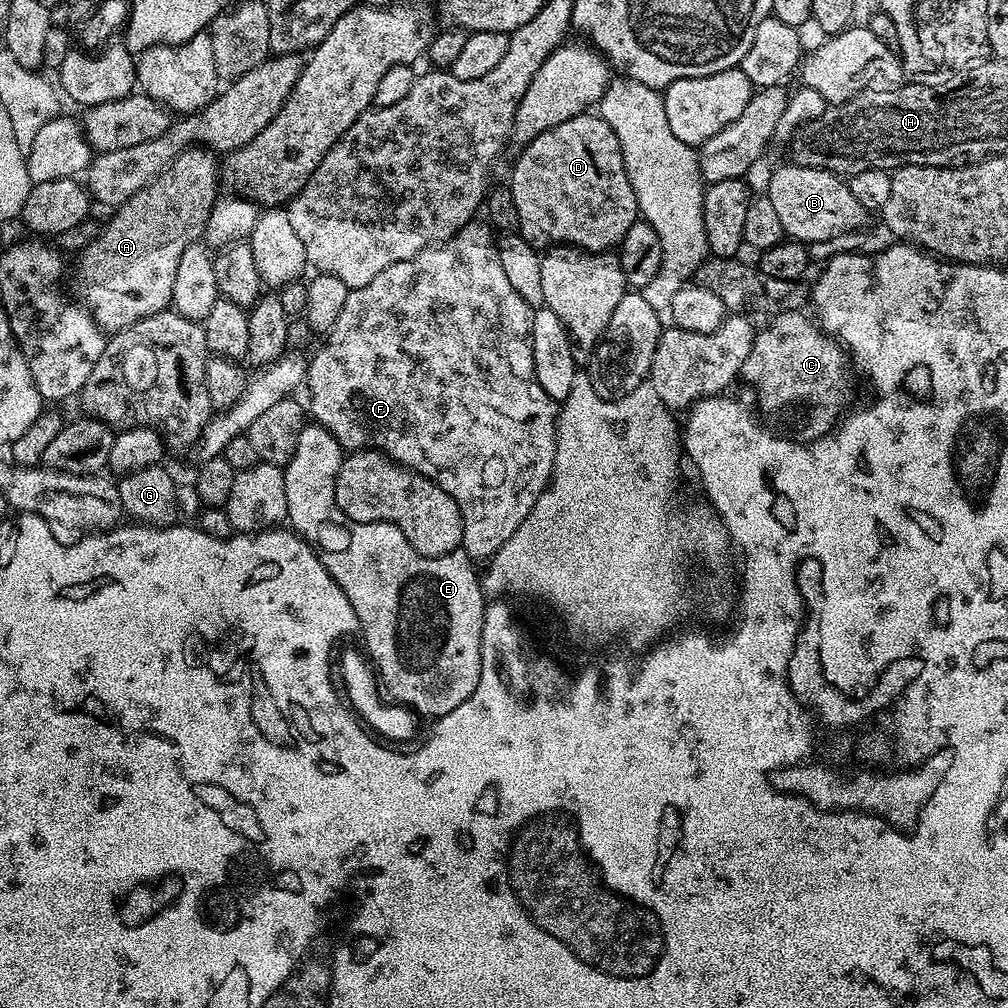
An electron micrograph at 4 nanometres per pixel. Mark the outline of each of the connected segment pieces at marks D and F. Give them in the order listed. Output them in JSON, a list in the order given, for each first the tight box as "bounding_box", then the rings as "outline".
[{"bounding_box":[510,114,640,252],"outline":[[[581,114],[566,122],[558,122],[558,126],[533,136],[523,147],[512,168],[510,181],[514,204],[518,206],[519,235],[525,236],[540,250],[571,246],[583,248],[585,252],[606,252],[624,241],[630,226],[634,226],[638,218],[640,207],[636,201],[636,190],[628,177],[616,131],[603,116]]]},{"bounding_box":[306,222,558,562],"outline":[[[469,222],[460,229],[454,236],[449,236],[447,240],[437,243],[435,246],[429,246],[421,250],[414,258],[403,260],[402,262],[394,262],[394,266],[386,266],[386,270],[382,270],[382,274],[378,274],[369,284],[364,284],[361,288],[351,289],[346,298],[346,306],[342,306],[342,314],[338,314],[338,318],[334,322],[334,326],[328,333],[324,345],[316,352],[316,357],[306,364],[306,389],[308,388],[307,407],[310,409],[310,416],[315,423],[321,428],[327,430],[330,435],[340,443],[345,449],[380,449],[385,455],[392,457],[397,463],[411,468],[416,472],[420,472],[424,476],[428,476],[436,484],[456,500],[461,508],[462,518],[464,519],[464,539],[462,548],[465,553],[473,561],[479,562],[483,556],[488,558],[495,557],[496,551],[510,538],[510,534],[514,534],[514,530],[518,530],[518,526],[532,513],[532,508],[536,504],[537,498],[545,488],[549,487],[550,481],[554,475],[554,465],[556,463],[556,437],[558,435],[558,404],[548,396],[546,390],[542,388],[536,380],[535,362],[532,358],[532,341],[530,339],[530,309],[528,303],[518,294],[518,290],[514,290],[514,286],[510,284],[506,276],[506,270],[502,268],[500,261],[500,249],[497,241],[494,239],[493,233],[490,231],[487,223]]]}]

